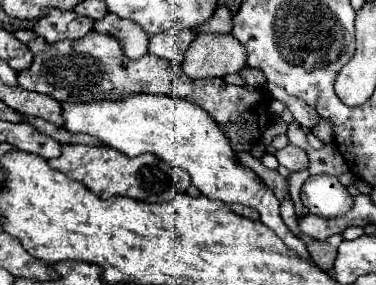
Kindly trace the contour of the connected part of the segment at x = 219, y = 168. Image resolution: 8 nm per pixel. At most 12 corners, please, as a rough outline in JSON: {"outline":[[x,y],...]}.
{"outline":[[154,94],[62,104],[64,128],[184,168],[260,214],[300,258],[274,192],[200,106]]}

